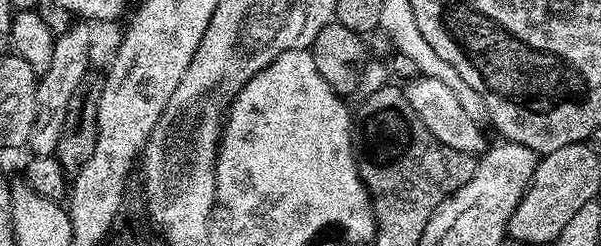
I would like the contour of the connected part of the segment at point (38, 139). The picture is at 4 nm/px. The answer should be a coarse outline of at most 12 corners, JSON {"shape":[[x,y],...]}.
{"shape":[[68,25],[38,79],[32,155],[52,156],[91,62],[91,26]]}

